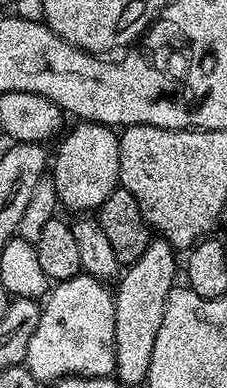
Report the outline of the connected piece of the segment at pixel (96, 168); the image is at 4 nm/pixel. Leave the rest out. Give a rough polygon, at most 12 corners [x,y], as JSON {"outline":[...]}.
{"outline":[[78,122],[52,156],[63,209],[90,214],[120,187],[119,133]]}

